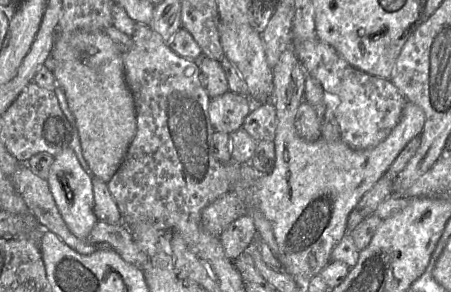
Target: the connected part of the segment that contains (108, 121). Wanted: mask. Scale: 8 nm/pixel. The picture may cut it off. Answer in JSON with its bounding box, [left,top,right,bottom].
[44,25,137,183]

